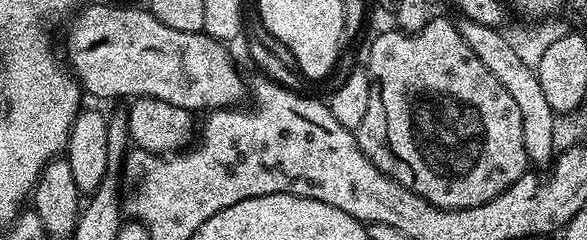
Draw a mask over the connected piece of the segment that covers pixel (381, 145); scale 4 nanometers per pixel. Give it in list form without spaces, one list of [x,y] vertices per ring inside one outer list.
[[[429,17],[426,28],[413,34],[405,34],[399,28],[391,29],[382,31],[368,46],[366,69],[370,82],[370,105],[366,107],[366,116],[362,120],[362,124],[354,131],[362,152],[383,174],[398,180],[398,184],[410,188],[410,192],[422,196],[422,200],[426,200],[438,208],[461,210],[462,208],[474,208],[478,204],[486,204],[486,200],[494,200],[494,196],[506,192],[506,188],[510,188],[510,184],[514,184],[514,180],[518,180],[530,170],[530,163],[526,156],[526,144],[522,144],[522,112],[518,112],[518,104],[514,104],[510,92],[506,92],[506,88],[502,88],[502,84],[498,84],[498,76],[494,76],[494,72],[490,72],[490,68],[486,68],[486,64],[482,64],[482,60],[478,60],[478,56],[474,56],[470,44],[466,44],[466,40],[462,40],[462,36],[457,32],[456,22],[453,19]]]

